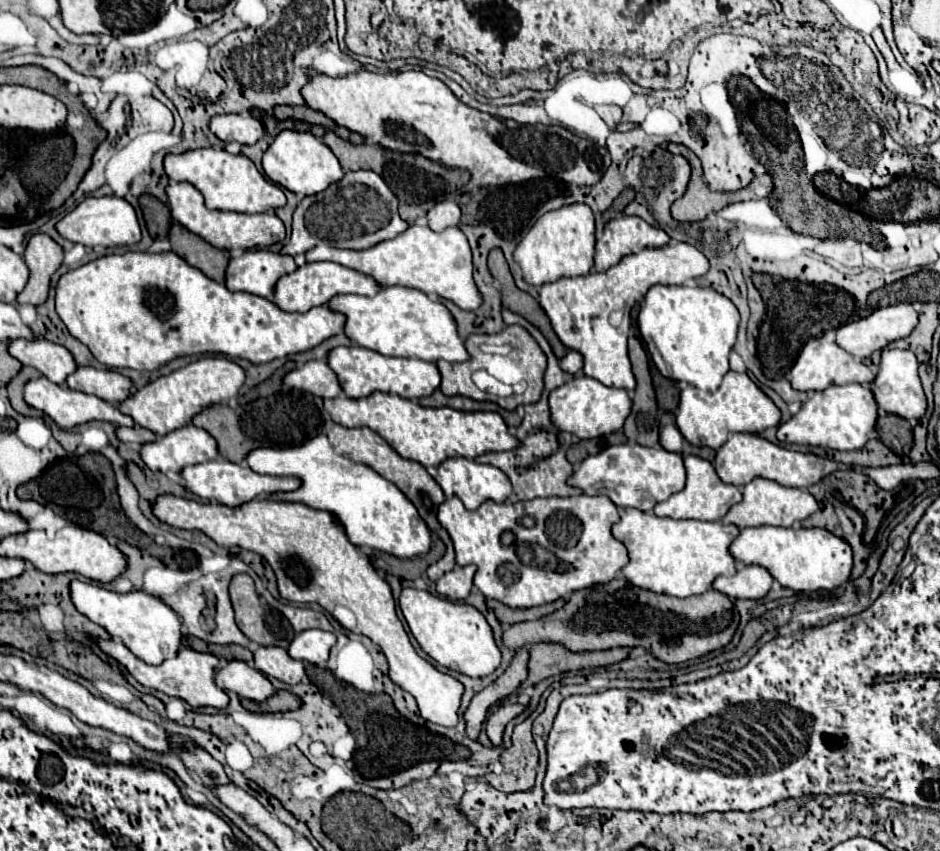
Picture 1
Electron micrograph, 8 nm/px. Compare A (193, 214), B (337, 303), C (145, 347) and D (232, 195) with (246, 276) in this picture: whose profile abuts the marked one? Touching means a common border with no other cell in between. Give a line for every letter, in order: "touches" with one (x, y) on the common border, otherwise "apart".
A: touches (254, 248)
B: apart
C: touches (248, 292)
D: apart

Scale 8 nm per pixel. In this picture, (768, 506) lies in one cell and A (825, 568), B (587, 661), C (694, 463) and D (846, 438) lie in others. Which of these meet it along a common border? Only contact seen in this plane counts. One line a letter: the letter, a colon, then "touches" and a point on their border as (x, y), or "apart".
A: touches (770, 525)
B: apart
C: touches (734, 503)
D: apart

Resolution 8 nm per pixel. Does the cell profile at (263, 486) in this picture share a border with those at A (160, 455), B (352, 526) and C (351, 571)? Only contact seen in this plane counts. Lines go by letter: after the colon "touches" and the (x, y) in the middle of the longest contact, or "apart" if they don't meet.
A: touches (199, 463)
B: touches (277, 476)
C: touches (238, 505)

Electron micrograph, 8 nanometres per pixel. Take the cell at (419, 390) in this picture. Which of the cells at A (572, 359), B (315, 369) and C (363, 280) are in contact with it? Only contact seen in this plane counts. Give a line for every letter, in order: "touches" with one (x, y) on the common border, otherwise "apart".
A: apart
B: touches (337, 376)
C: apart

